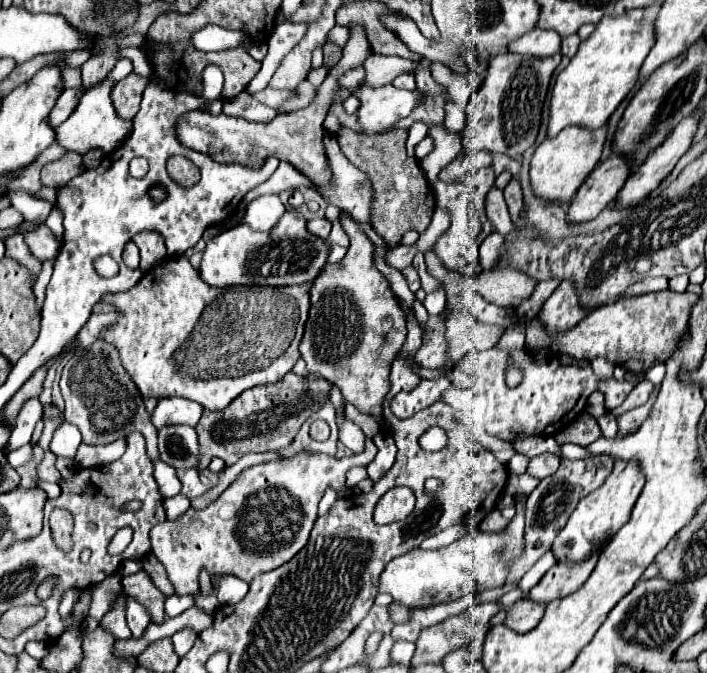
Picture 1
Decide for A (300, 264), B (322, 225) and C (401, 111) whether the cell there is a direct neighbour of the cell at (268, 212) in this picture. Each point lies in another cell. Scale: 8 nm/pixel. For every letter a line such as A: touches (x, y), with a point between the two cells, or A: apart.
A: touches (266, 229)
B: apart
C: apart

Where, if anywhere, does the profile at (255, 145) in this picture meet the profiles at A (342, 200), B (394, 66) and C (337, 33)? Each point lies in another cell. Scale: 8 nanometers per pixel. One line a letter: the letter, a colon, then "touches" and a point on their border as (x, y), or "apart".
A: touches (327, 162)
B: touches (365, 59)
C: touches (347, 38)

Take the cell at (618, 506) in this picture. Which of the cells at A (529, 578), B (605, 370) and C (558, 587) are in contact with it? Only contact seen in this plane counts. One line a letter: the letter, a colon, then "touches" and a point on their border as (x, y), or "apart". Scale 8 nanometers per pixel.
A: touches (554, 555)
B: apart
C: touches (578, 561)

